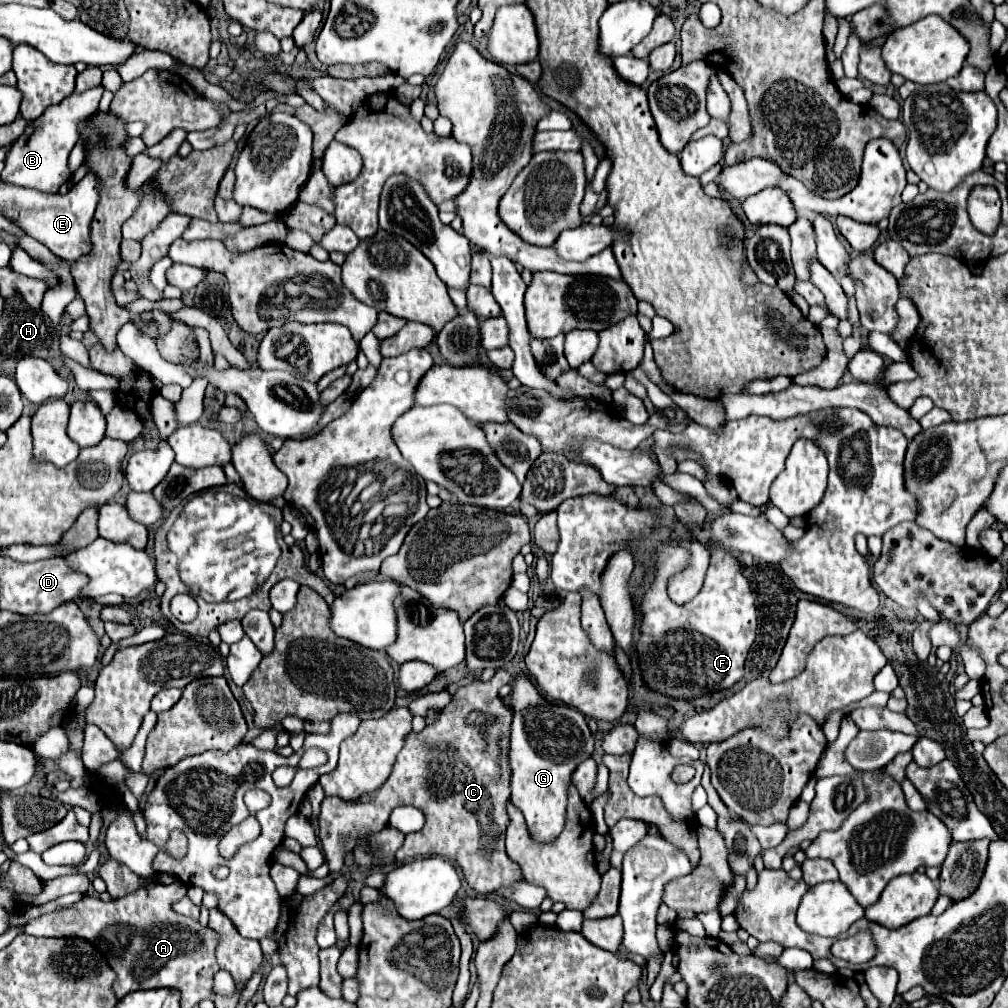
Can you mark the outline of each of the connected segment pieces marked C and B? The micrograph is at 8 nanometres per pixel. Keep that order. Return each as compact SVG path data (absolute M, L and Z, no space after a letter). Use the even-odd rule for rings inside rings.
M498 669L488 683L472 681L460 687L452 703L444 707L432 725L406 737L392 773L380 789L374 789L356 801L324 797L318 827L324 863L332 873L340 873L344 853L352 851L360 839L366 839L388 825L394 807L414 805L426 815L426 825L422 831L414 833L412 857L440 855L456 861L462 867L468 885L480 895L494 893L502 887L514 887L524 879L522 869L508 859L504 849L504 833L508 825L506 803L510 799L512 775L508 749L513 712L503 704L498 689L512 679L512 673ZM460 765L468 771L460 771Z
M92 87L84 93L72 93L68 99L64 99L60 105L48 107L36 121L32 121L30 129L16 141L6 157L6 169L2 171L2 181L36 189L42 193L58 193L60 185L70 179L68 169L68 155L72 147L78 141L78 123L88 119L92 113L96 113L100 97L104 93L104 87Z

